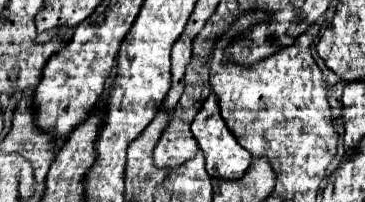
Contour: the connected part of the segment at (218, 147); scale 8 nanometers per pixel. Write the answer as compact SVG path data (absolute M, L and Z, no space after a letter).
M211 94L201 110L197 112L193 124L191 124L191 132L195 136L195 140L199 142L203 154L205 154L205 160L207 160L207 172L211 178L225 178L225 180L237 180L241 178L247 168L251 166L253 162L253 156L235 140L233 134L229 134L223 118L221 118L221 112L219 112L219 98L215 94Z

